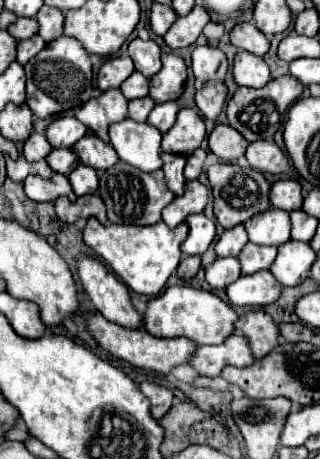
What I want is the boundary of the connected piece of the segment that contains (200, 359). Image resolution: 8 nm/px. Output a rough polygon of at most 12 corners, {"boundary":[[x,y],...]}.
{"boundary":[[230,335],[196,347],[188,365],[204,377],[254,361],[248,341]]}

